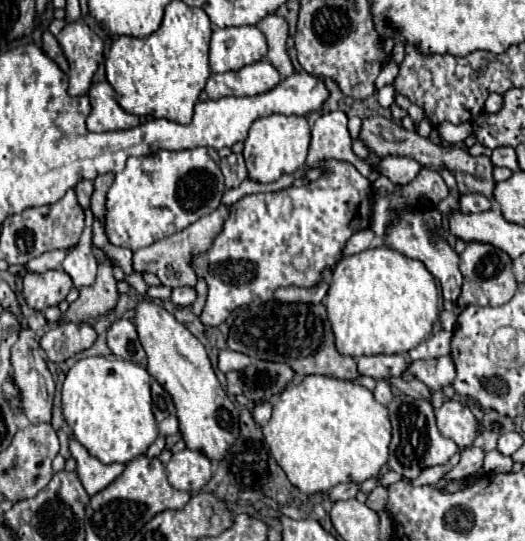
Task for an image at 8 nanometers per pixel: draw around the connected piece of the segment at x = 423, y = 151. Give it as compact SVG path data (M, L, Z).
M370 117L370 119L364 119L362 123L362 131L360 131L360 139L370 147L370 151L374 151L376 155L384 157L384 155L406 155L406 157L412 157L416 159L420 165L428 167L428 169L434 169L434 171L442 171L442 169L448 169L452 171L452 175L456 177L456 183L458 183L458 189L460 193L482 193L486 195L492 203L494 201L494 187L496 187L496 181L492 177L492 161L490 157L486 155L480 155L480 157L474 157L470 155L466 149L460 149L460 147L446 147L446 145L438 145L438 143L432 143L430 139L418 135L416 131L406 131L404 127L396 125L394 121L390 119L384 119L384 117Z

